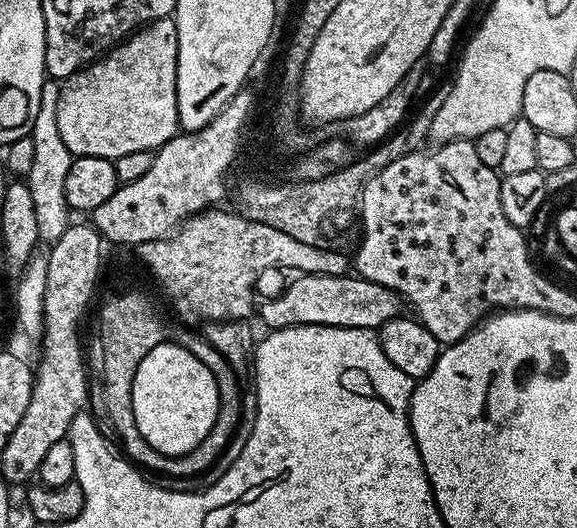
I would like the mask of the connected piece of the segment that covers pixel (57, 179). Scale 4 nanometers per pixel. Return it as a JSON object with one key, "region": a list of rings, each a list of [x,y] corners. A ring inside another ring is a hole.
{"region":[[[44,81],[41,92],[41,108],[37,112],[35,129],[30,135],[35,145],[33,152],[33,168],[26,174],[27,187],[33,192],[33,204],[37,208],[37,224],[39,237],[43,240],[54,240],[65,232],[69,225],[69,207],[65,200],[65,176],[69,176],[73,156],[69,148],[65,148],[65,140],[61,140],[61,132],[57,129],[57,100],[59,92],[56,83]]]}

